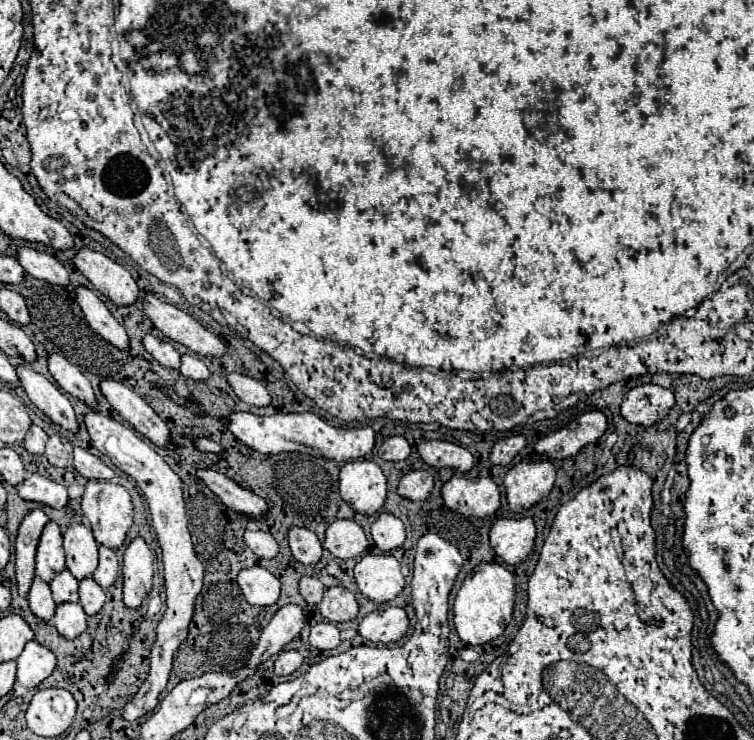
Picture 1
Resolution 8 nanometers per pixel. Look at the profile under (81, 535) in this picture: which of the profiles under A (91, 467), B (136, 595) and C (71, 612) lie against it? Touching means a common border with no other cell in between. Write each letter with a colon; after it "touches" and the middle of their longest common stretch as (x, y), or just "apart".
A: apart
B: apart
C: apart

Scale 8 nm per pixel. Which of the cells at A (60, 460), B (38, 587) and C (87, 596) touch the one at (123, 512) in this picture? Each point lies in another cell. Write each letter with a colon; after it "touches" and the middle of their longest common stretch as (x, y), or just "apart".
A: apart
B: apart
C: apart

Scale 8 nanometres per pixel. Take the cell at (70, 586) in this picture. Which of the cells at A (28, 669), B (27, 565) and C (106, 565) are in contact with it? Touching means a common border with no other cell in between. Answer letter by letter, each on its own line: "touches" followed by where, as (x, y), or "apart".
A: apart
B: apart
C: apart

